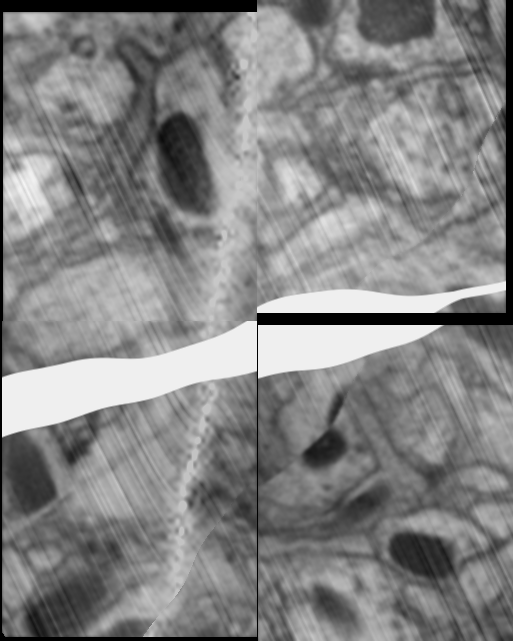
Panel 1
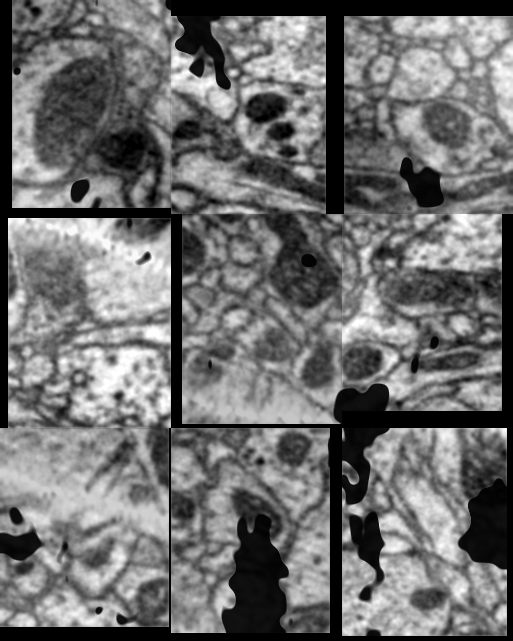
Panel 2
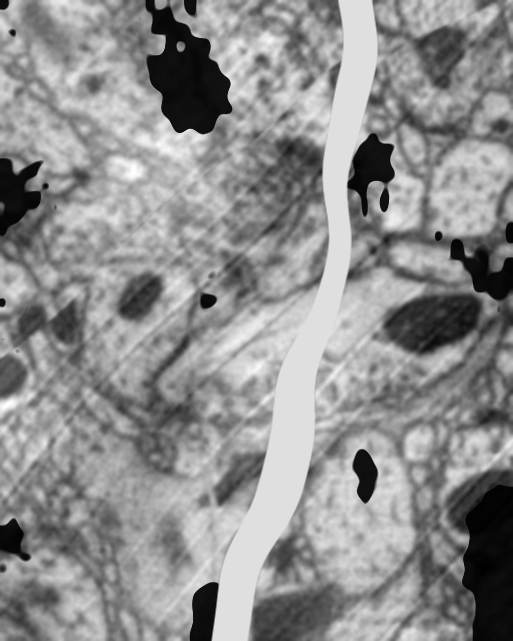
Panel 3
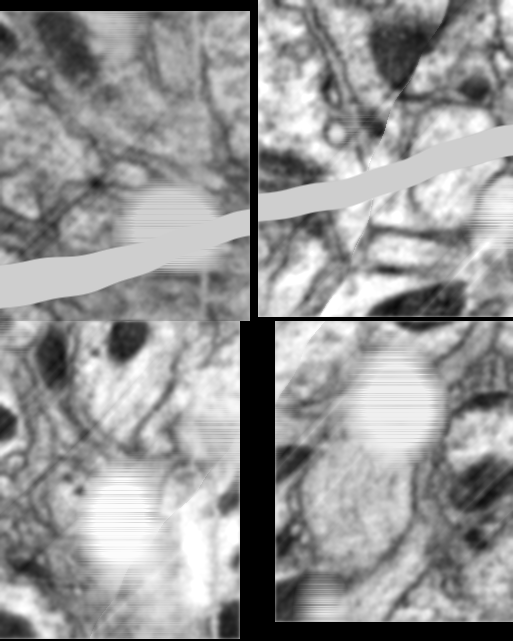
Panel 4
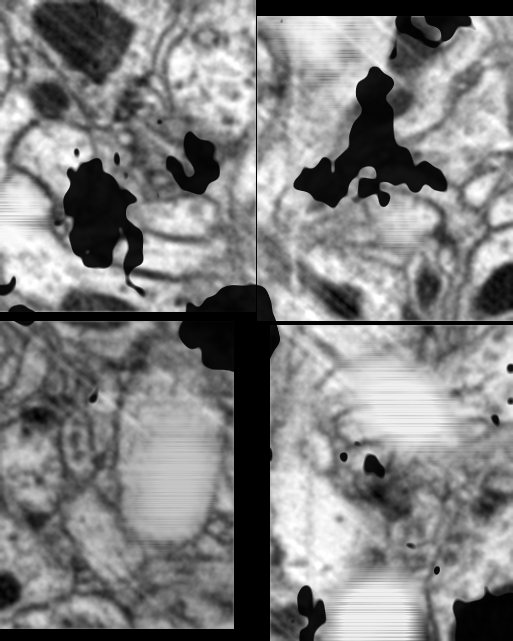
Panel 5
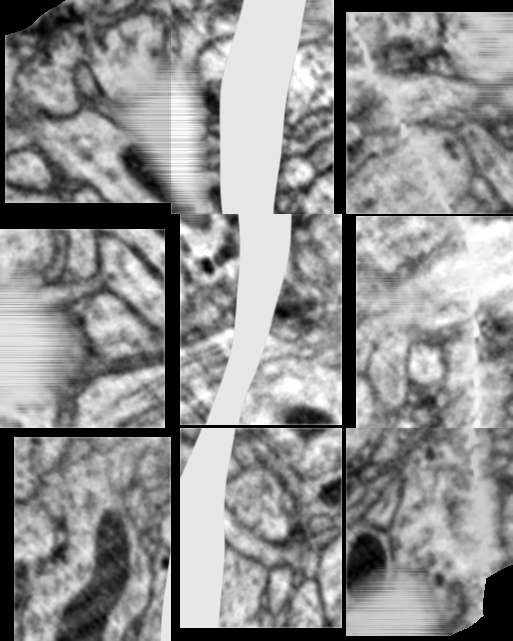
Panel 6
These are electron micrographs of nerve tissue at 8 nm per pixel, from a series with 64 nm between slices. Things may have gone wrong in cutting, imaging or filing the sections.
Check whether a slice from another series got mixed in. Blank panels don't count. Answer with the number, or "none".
2

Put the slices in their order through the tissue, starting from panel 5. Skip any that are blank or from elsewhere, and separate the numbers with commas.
5, 6, 1, 4, 3

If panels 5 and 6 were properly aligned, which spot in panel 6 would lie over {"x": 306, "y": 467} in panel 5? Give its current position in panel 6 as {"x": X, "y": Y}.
{"x": 443, "y": 298}

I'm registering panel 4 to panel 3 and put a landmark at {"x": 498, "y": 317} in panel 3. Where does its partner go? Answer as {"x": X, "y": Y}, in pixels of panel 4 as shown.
{"x": 478, "y": 311}

